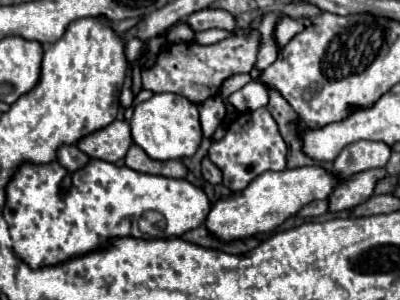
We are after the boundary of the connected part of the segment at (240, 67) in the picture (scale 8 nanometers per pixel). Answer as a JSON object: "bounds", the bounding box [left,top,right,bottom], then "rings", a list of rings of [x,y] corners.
{"bounds":[141,30,261,104],"rings":[[[249,30],[243,36],[233,36],[227,40],[221,40],[211,46],[201,46],[197,42],[183,42],[183,44],[167,44],[157,54],[157,62],[141,72],[143,88],[151,92],[173,92],[179,94],[193,104],[201,104],[211,96],[219,94],[221,84],[233,76],[233,74],[247,74],[253,64],[257,62],[257,52],[261,46],[261,34],[259,30]]]}

